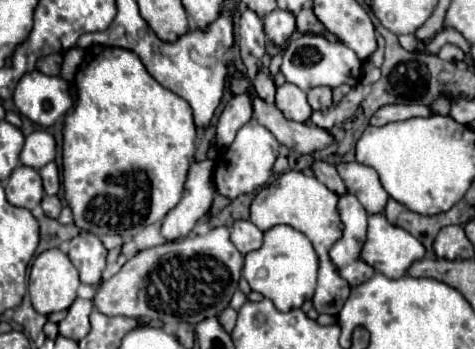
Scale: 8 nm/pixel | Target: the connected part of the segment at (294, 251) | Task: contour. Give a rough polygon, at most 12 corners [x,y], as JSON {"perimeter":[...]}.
{"perimeter":[[281,224],[245,256],[251,290],[277,310],[313,298],[319,258]]}

